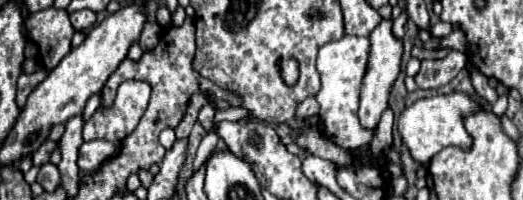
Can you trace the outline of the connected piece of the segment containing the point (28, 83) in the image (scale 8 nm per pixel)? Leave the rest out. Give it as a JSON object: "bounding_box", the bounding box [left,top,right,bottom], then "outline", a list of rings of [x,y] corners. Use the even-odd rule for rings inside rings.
{"bounding_box":[16,70,46,108],"outline":[[[36,70],[32,74],[22,74],[18,78],[18,94],[16,94],[16,102],[20,108],[24,108],[24,102],[28,98],[28,94],[46,78],[46,70]]]}

